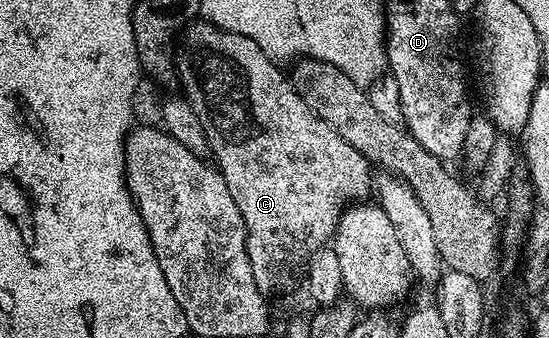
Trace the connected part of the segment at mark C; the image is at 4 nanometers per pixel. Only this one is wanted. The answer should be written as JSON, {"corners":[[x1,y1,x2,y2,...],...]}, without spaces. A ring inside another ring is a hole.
{"corners":[[198,19,186,25,180,34,179,52,175,57,176,80,178,82,181,80,181,85,185,88,183,96,192,104,195,115,207,135,210,154,214,160,217,159,215,163,219,168,221,178,227,183,227,191,231,191,231,199,235,199,235,207,239,207,239,215,243,217,247,259,251,263,251,275,255,275,255,287,259,287,259,291,270,298,277,297,280,293,289,293,297,284,300,286,304,282,305,274,309,271,309,261,320,249,326,248,332,242,342,213,350,205,364,202,368,198,365,196,368,193,370,196,375,185,374,174,372,172,369,174,370,161,363,155,359,155,359,151,355,151,355,147,351,147,351,143,347,143,343,135,331,131,331,127,327,127,327,123,323,123,323,119,319,119,319,115,315,115,315,111,311,111,311,107,303,103,301,96,287,80,286,74,284,77,277,69,280,69,278,62,270,59,259,47,259,43,247,39,247,35,235,35,231,31,223,31,204,19]]}

